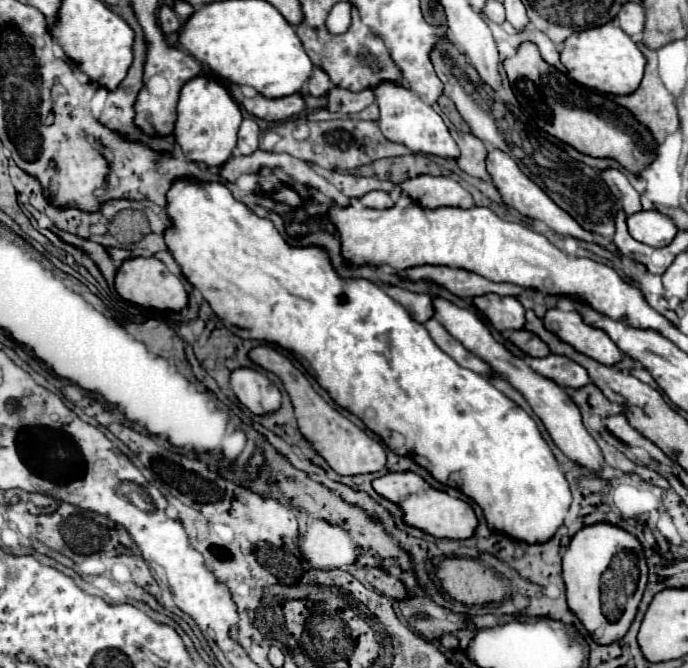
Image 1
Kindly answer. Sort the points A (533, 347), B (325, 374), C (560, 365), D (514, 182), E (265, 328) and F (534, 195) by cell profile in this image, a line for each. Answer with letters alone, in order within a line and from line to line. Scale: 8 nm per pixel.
A
B E
C
D F

